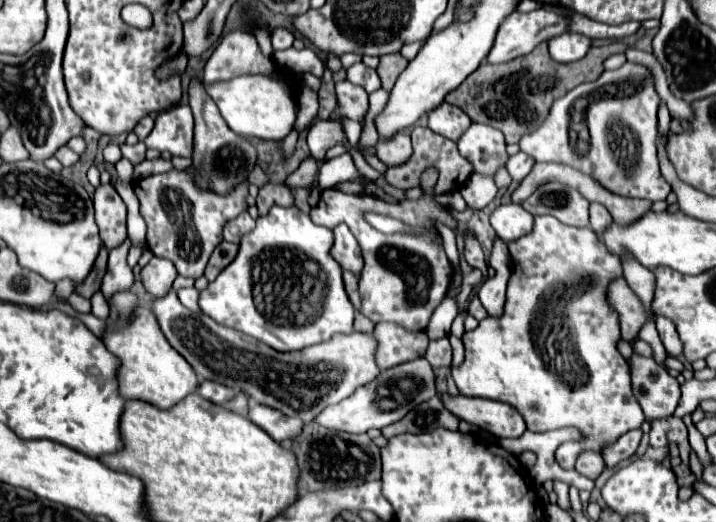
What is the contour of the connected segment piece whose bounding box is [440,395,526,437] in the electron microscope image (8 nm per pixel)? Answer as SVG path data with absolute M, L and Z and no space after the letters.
M440 395L440 397L444 399L444 405L452 413L456 413L458 419L464 419L496 437L520 437L526 431L522 415L506 403L462 395L458 397Z

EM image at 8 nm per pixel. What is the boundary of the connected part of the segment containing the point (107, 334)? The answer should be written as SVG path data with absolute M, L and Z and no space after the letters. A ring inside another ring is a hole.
M142 305L132 313L130 323L108 323L104 331L104 345L122 361L118 381L120 393L126 399L146 401L158 409L172 409L184 397L198 391L200 381L194 369L180 355L176 355L172 347L168 347L168 341L160 335L160 327L156 327L156 319L152 319L152 311Z

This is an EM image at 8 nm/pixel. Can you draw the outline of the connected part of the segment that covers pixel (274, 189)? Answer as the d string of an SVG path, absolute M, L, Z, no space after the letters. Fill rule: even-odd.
M266 183L264 187L260 187L256 205L260 215L266 215L272 205L282 205L282 207L294 205L294 195L286 183Z

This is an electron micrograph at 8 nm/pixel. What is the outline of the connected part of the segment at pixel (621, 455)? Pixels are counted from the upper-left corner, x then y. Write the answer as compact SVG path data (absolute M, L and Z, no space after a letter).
M632 429L632 431L624 433L622 437L618 437L614 443L606 445L606 449L604 449L606 467L614 467L616 463L628 459L636 451L640 437L642 437L642 429Z

